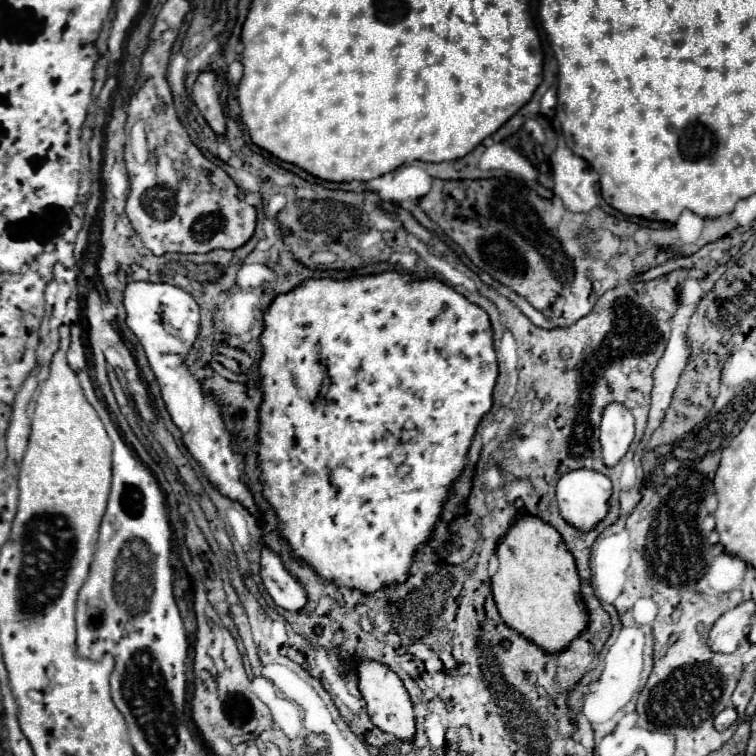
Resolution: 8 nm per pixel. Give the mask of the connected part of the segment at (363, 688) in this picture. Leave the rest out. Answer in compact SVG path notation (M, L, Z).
M358 655L354 657L354 661L356 661L358 691L366 703L366 711L368 711L372 723L378 729L382 729L384 733L410 741L414 737L414 711L412 711L412 703L408 699L408 691L404 689L400 677L390 667L384 667L384 663L360 659Z

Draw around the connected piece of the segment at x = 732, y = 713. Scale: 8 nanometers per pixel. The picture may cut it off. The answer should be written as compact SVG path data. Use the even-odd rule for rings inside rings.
M726 707L724 711L720 711L716 717L714 717L714 727L716 727L716 731L724 731L724 729L728 729L734 721L736 721L736 709L734 707Z

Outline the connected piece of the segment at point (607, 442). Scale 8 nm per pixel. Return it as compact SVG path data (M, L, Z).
M608 403L600 421L602 459L608 467L616 465L628 451L634 439L634 417L622 403Z

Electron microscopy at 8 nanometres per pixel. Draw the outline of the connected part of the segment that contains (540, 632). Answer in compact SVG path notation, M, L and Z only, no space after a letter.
M516 499L514 505L520 515L496 545L500 567L492 575L492 595L508 627L544 651L560 651L588 627L588 611L580 595L576 563L560 533L550 523L526 513L522 499Z

